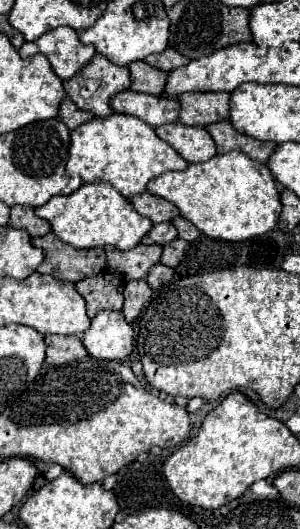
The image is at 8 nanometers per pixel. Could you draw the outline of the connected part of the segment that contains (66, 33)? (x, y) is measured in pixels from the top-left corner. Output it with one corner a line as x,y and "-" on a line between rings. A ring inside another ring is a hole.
56,27
40,35
36,41
24,43
18,53
20,57
32,57
36,53
46,55
52,71
60,79
68,79
74,77
76,71
80,71
94,57
96,49
92,49
92,45
82,45
74,29

